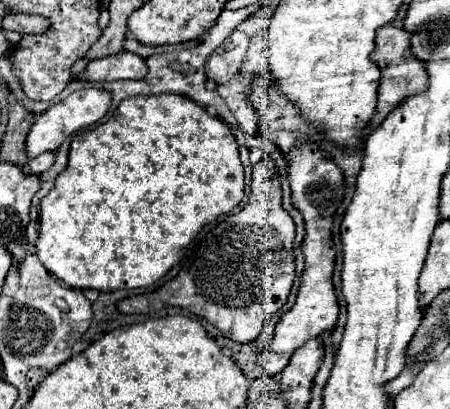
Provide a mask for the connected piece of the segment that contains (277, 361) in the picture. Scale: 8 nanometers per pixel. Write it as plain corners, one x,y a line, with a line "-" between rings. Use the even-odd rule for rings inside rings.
265,350
265,352
259,356
259,364
261,364
271,376
275,376
275,374
279,374
279,372
287,366
289,358
291,358
291,354
279,354
279,352
269,352
269,350

